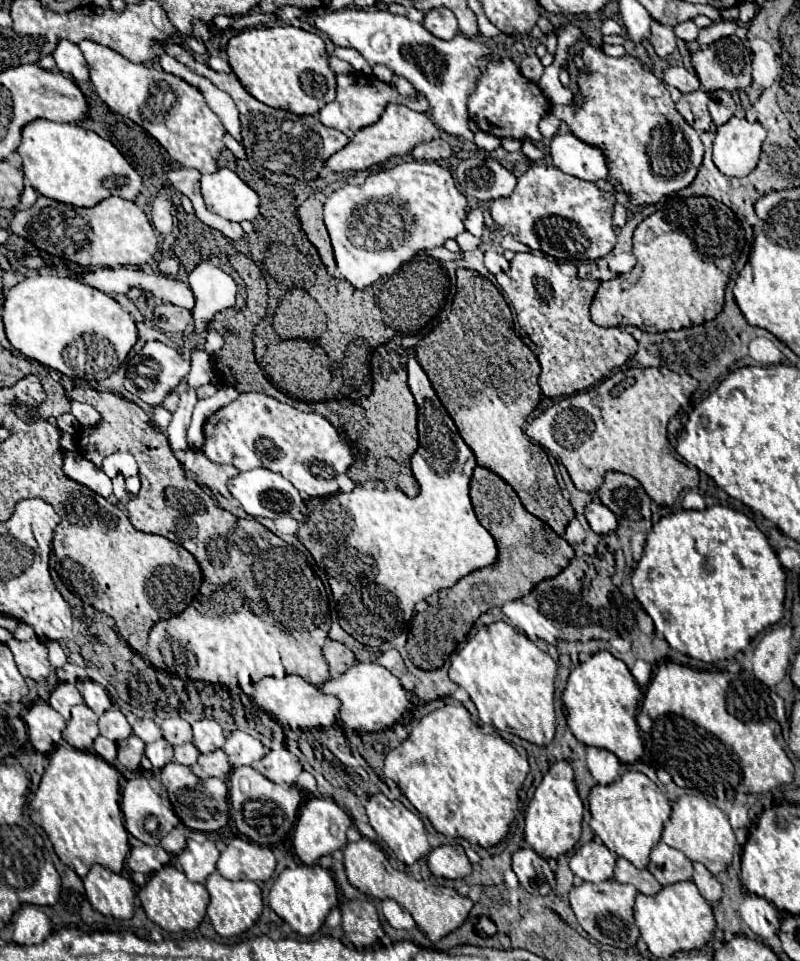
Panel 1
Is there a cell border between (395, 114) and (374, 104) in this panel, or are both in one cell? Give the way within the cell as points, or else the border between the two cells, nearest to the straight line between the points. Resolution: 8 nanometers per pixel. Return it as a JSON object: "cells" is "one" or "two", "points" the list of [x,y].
{"cells":"two","points":[[349,139],[352,139],[362,127],[368,127],[372,123],[377,123],[389,104],[405,105],[414,111],[418,111],[418,113],[428,114]]}

